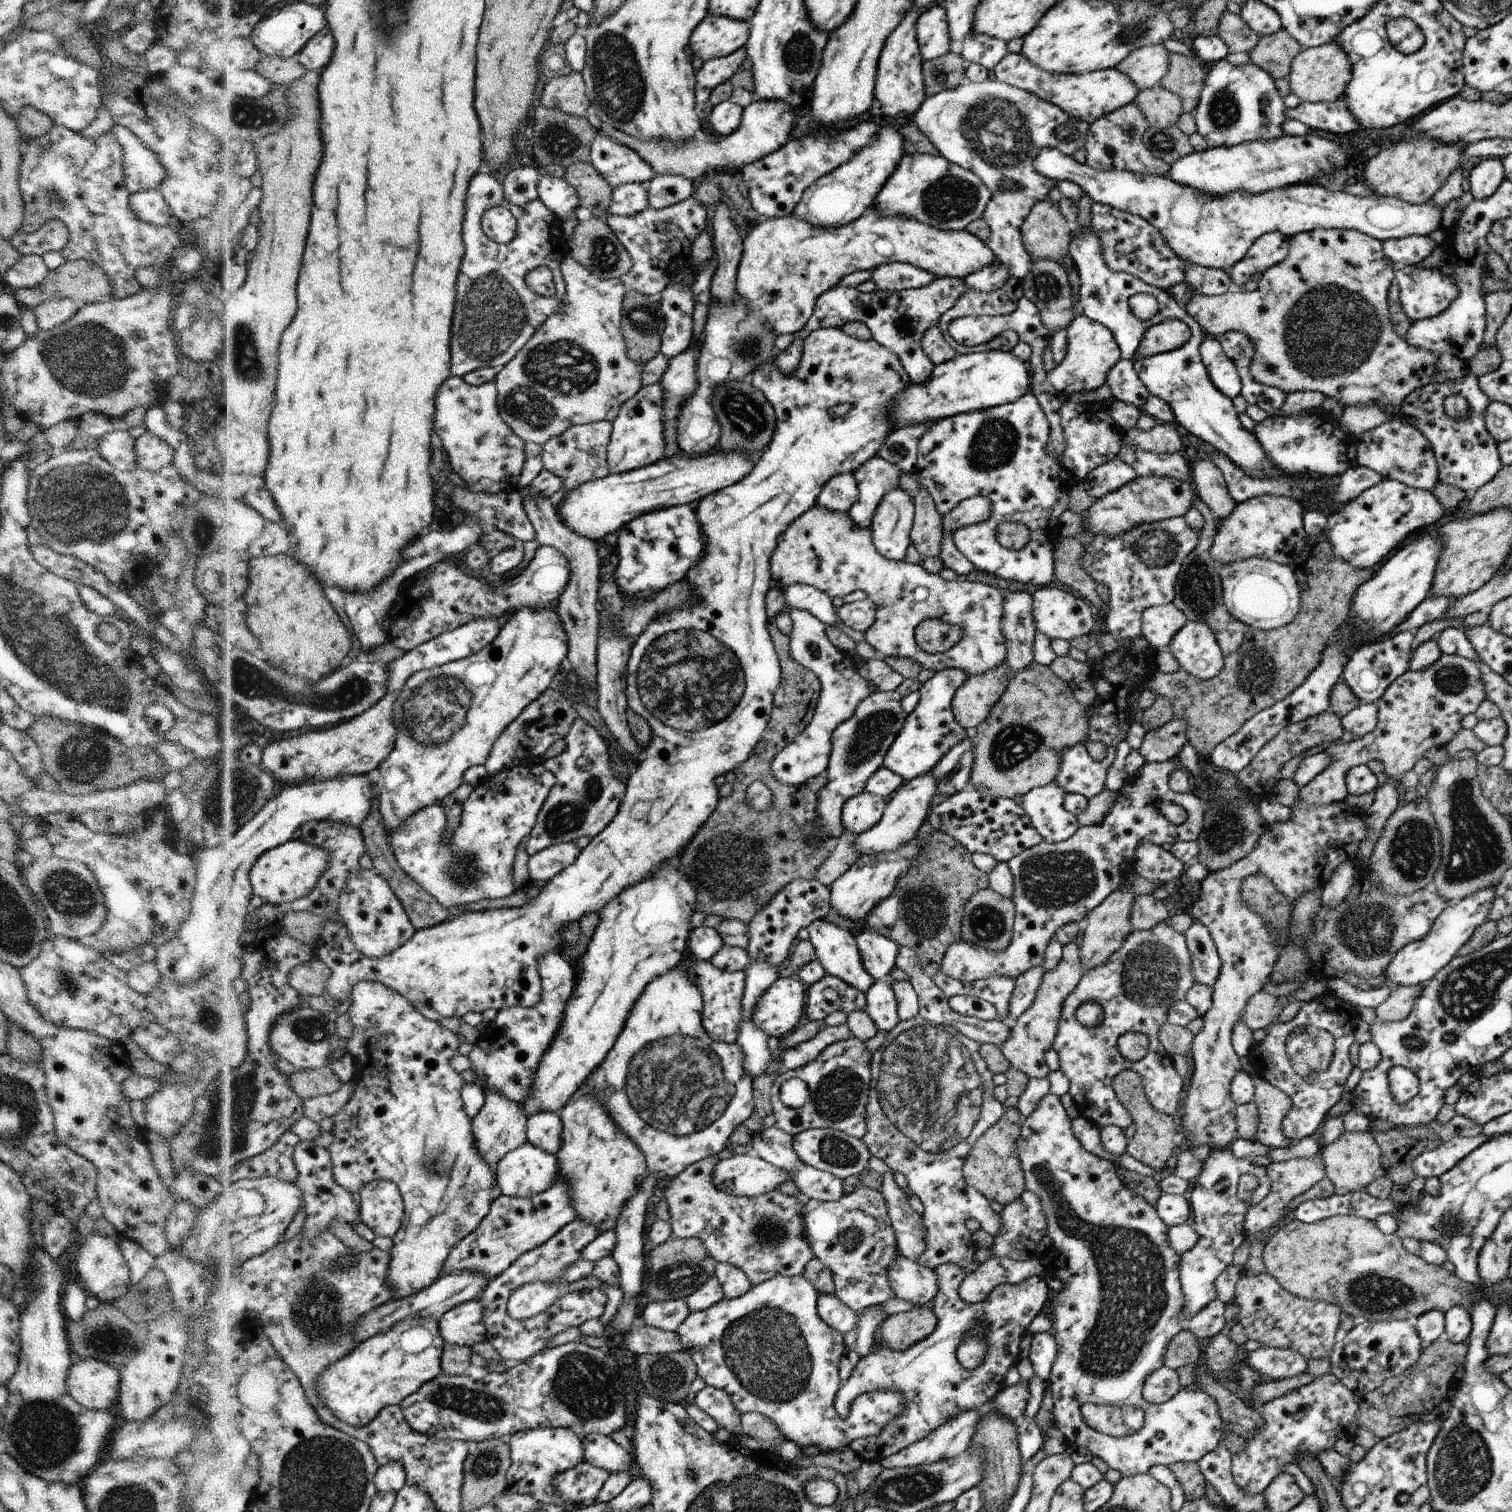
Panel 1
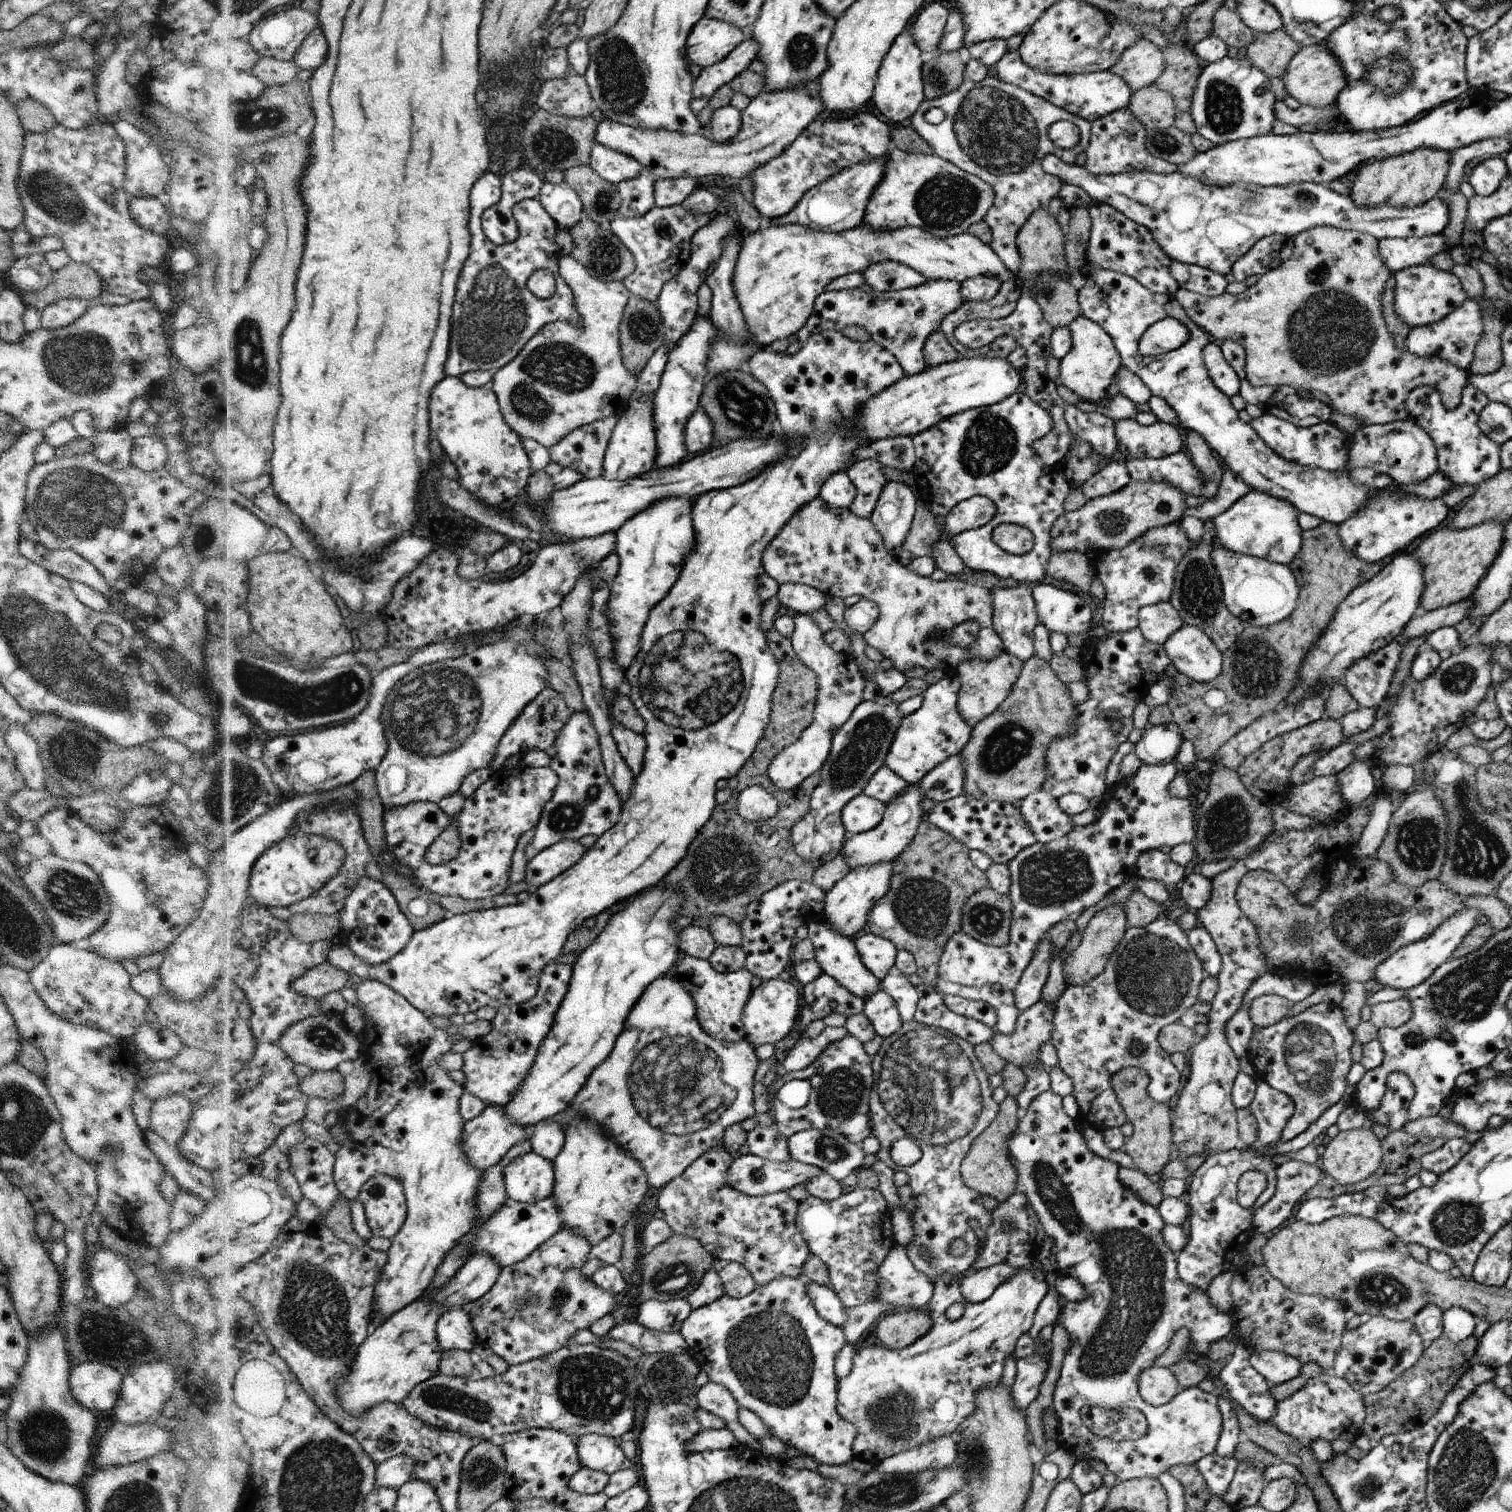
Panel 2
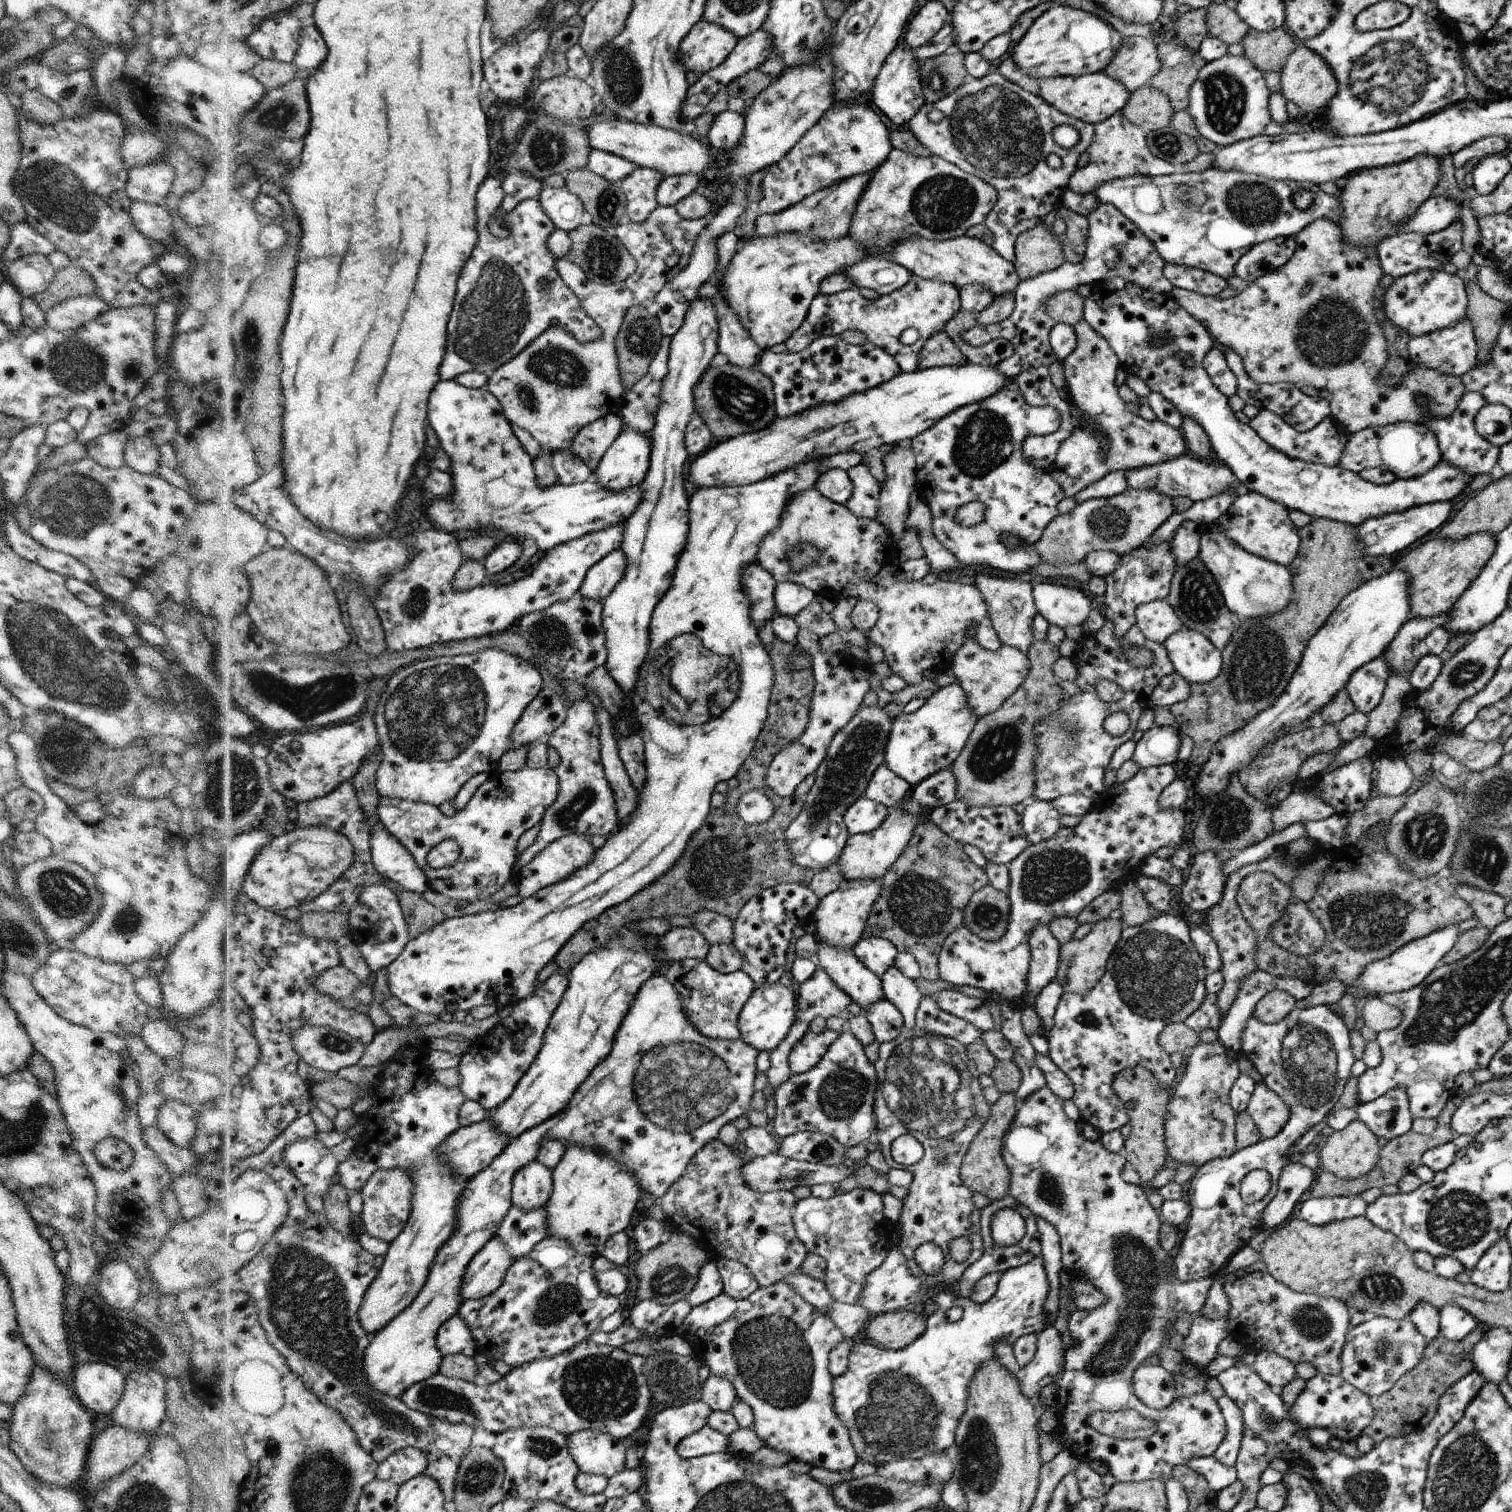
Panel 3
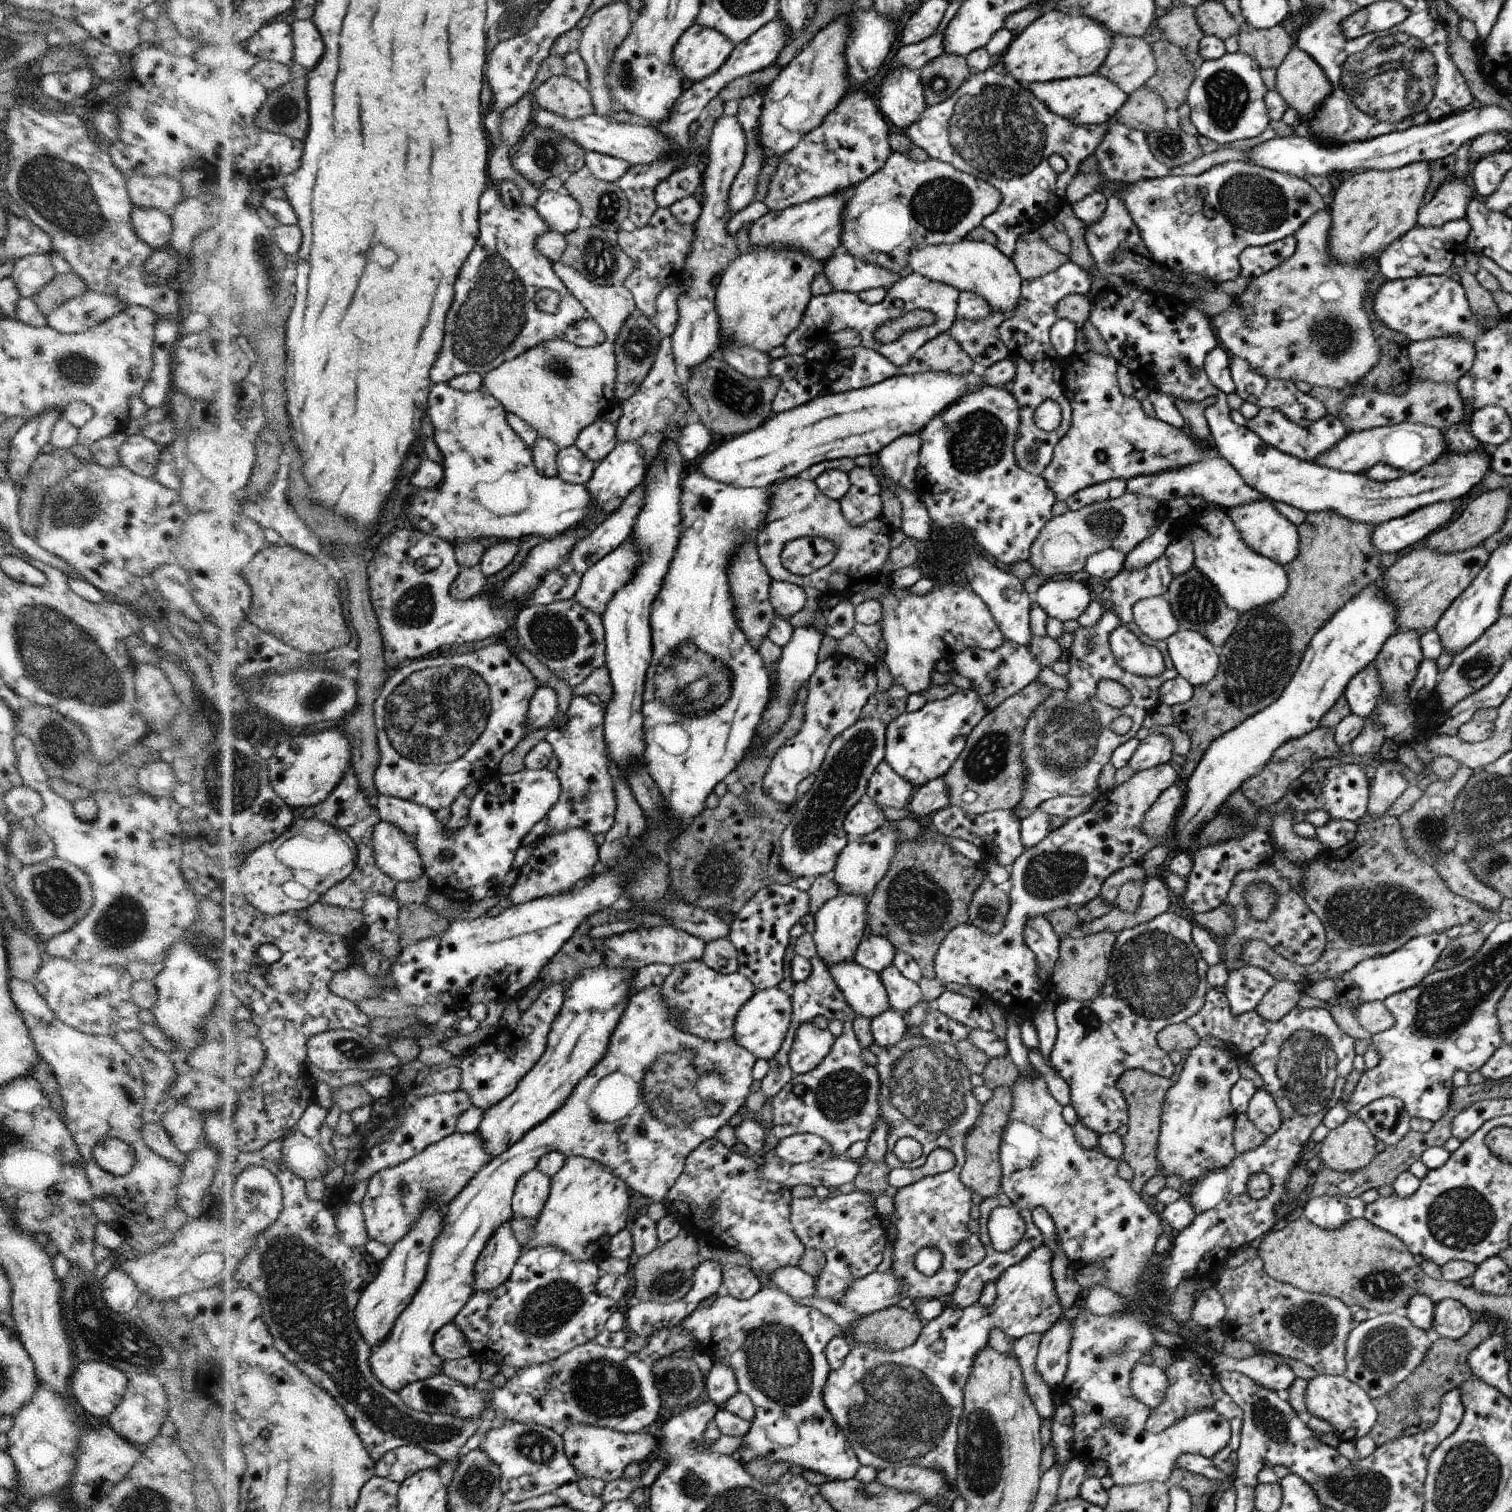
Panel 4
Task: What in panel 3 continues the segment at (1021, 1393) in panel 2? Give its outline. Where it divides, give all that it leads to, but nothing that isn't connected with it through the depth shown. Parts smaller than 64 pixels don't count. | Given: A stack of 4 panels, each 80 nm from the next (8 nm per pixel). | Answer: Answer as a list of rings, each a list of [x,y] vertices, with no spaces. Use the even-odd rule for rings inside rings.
[[[1048,1326],[1037,1333],[1037,1349],[1032,1359],[1019,1374],[1022,1394],[1034,1399],[1046,1385],[1052,1385],[1063,1371],[1065,1346],[1060,1331],[1054,1326]]]

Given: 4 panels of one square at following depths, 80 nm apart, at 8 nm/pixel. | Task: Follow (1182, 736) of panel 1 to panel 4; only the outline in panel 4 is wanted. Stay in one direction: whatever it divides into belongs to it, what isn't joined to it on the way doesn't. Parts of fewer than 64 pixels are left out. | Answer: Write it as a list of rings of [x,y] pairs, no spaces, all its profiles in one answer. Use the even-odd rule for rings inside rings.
[[[1150,732],[1146,739],[1140,741],[1127,765],[1137,773],[1167,763],[1172,758],[1172,753],[1173,744],[1167,736]]]

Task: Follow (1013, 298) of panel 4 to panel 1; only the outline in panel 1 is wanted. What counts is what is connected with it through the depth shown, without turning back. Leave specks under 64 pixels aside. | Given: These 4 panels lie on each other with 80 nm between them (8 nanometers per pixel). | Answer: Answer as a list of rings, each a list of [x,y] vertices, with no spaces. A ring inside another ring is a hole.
[[[874,206],[865,210],[865,213],[849,225],[841,227],[815,227],[798,217],[776,217],[762,219],[753,226],[751,232],[743,240],[743,251],[740,264],[737,268],[737,293],[744,299],[746,306],[752,313],[761,317],[780,334],[794,334],[805,328],[817,298],[832,289],[844,277],[858,271],[872,271],[877,266],[891,262],[908,263],[922,270],[936,275],[937,278],[950,277],[966,278],[981,268],[993,265],[997,257],[990,250],[988,243],[968,231],[939,231],[926,223],[916,219],[904,217],[886,217],[877,211]]]

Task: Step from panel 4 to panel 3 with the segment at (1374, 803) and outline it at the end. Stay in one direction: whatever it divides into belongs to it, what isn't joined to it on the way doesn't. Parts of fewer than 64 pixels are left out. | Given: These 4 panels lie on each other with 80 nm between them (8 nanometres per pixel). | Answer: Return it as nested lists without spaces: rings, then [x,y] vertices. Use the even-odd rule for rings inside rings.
[[[1376,755],[1374,768],[1377,770],[1376,792],[1380,797],[1402,796],[1410,790],[1416,777],[1400,756]]]

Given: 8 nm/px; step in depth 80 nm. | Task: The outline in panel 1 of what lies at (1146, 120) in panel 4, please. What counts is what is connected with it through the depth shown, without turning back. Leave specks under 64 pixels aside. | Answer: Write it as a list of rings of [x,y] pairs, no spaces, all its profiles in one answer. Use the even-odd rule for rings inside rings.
[[[1160,84],[1140,90],[1134,102],[1150,127],[1165,129],[1174,126],[1183,113],[1181,98]]]

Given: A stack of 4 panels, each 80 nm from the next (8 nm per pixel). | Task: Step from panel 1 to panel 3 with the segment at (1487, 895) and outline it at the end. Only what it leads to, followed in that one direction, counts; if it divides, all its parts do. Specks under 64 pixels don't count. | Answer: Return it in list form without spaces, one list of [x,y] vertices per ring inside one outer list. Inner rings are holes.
[[[1450,925],[1446,928],[1435,930],[1428,936],[1410,941],[1389,957],[1384,957],[1380,961],[1368,964],[1364,974],[1352,986],[1356,989],[1360,986],[1360,990],[1363,988],[1364,992],[1368,994],[1367,998],[1378,996],[1382,993],[1399,993],[1410,990],[1418,986],[1419,983],[1424,982],[1424,979],[1439,966],[1440,960],[1454,946],[1459,934],[1458,925]]]

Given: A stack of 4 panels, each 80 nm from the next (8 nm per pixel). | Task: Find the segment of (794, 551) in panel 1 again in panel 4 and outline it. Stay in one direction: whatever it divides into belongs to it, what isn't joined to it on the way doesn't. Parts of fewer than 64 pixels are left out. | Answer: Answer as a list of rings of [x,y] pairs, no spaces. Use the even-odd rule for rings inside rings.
[[[802,475],[769,485],[769,500],[769,513],[766,513],[765,521],[754,534],[754,539],[761,563],[773,581],[811,586],[826,596],[847,597],[863,587],[872,586],[874,578],[882,578],[879,570],[886,564],[890,551],[894,550],[894,546],[890,546],[890,539],[896,538],[897,534],[890,522],[878,517],[864,525],[852,526],[842,514],[841,503],[824,494],[815,481]],[[798,537],[822,537],[832,541],[837,548],[832,562],[809,575],[791,573],[781,562],[781,553],[786,544]],[[890,581],[888,593],[876,600],[880,601],[883,606],[883,618],[880,623],[883,626],[882,636],[887,644],[884,663],[892,675],[893,682],[902,685],[910,695],[920,695],[922,690],[932,686],[931,671],[939,660],[953,659],[957,653],[966,649],[994,650],[1002,646],[1005,641],[1005,636],[999,629],[990,609],[970,587],[948,584],[942,588],[933,588],[924,596],[917,596],[911,595],[909,589],[892,589]]]

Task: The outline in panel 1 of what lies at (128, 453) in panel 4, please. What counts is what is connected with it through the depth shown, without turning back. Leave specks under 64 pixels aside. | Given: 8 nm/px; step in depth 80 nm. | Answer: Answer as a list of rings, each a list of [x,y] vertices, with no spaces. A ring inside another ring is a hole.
[[[148,430],[140,431],[135,439],[134,452],[137,466],[145,471],[156,472],[171,464],[173,448],[158,435]]]

